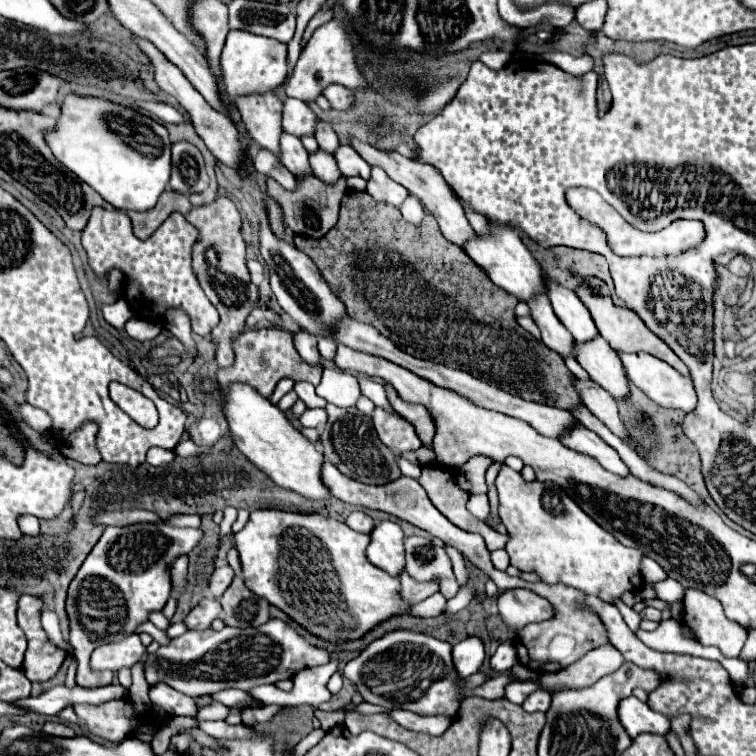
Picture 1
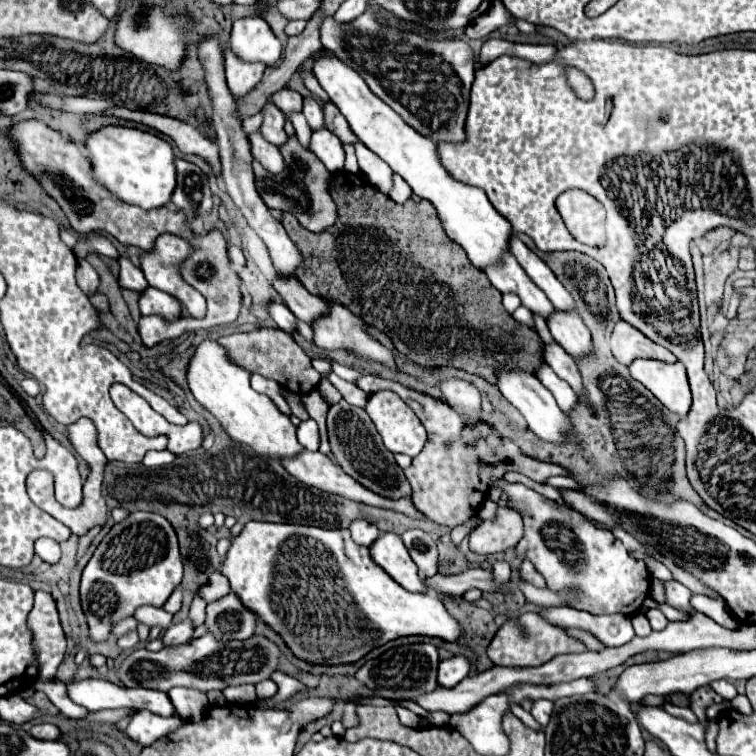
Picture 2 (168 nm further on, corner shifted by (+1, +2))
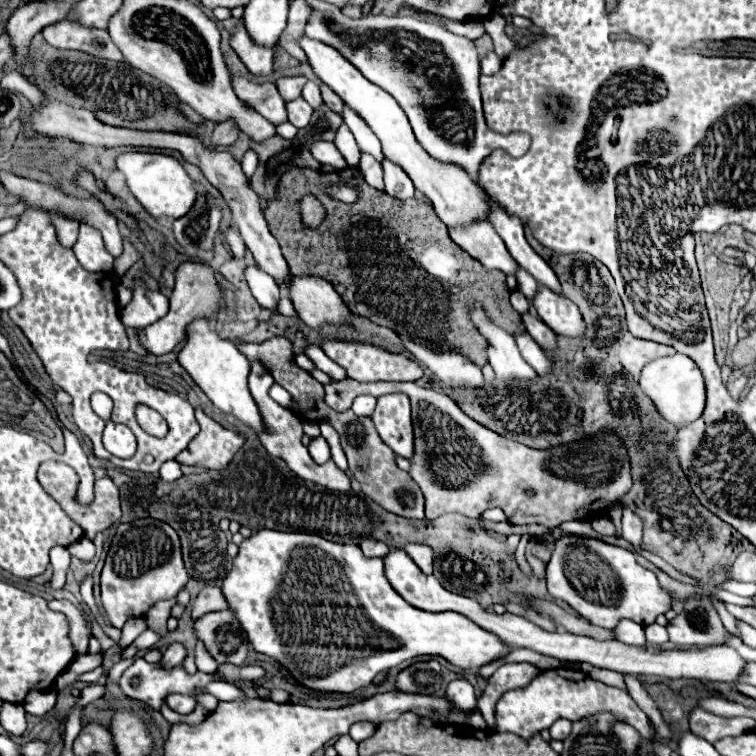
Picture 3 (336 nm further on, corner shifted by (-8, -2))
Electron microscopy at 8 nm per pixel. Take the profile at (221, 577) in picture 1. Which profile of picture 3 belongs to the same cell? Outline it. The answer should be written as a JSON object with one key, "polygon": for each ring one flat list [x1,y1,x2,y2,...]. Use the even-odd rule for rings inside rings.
{"polygon":[[208,585,198,593,198,597,192,605,192,619,198,619,198,617,202,617,204,613,210,613,210,611,222,611,226,607,228,607,228,601,226,601,222,589]]}

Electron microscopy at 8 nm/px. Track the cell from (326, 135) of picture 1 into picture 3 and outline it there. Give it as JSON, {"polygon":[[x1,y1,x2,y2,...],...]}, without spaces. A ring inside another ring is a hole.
{"polygon":[[312,81,306,83,306,87,304,87,304,91,302,91,302,97,310,103,312,109,318,109,318,107,324,103,322,97,320,97,320,89,318,89,318,85,312,83]]}

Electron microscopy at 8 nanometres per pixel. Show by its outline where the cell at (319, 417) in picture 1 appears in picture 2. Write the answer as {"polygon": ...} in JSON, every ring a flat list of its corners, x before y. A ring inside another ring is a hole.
{"polygon":[[307,419,299,425,297,429,297,439,299,443,307,449,307,451,317,451,319,449,319,431,317,431,317,423,313,419]]}

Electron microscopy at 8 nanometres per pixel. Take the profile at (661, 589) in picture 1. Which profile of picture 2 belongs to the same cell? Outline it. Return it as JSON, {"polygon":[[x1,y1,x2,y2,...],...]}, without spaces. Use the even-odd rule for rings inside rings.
{"polygon":[[693,595,691,605,695,607,695,611,707,615,709,619,713,619,715,623,719,623,725,629,741,627,741,621,737,621,737,617,729,611,725,601,715,601,715,599,709,599,705,595]]}

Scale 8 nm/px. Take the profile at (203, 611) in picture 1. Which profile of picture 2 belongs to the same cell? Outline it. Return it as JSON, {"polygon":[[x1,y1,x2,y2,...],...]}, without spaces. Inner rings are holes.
{"polygon":[[189,619,181,621,181,623,175,623,167,631,163,631,163,647,187,643,191,639,191,635,193,635,193,627,191,627]]}

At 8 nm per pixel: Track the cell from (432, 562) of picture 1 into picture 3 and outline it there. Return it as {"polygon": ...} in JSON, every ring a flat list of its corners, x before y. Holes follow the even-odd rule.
{"polygon":[[408,543,408,545,404,545,404,551,416,561,416,565,424,573,432,573,434,553,432,553,432,547,430,545,424,545,424,543]]}

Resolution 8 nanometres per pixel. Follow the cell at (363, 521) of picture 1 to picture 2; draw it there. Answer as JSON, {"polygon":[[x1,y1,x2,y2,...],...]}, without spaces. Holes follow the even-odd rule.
{"polygon":[[353,521,351,527,351,537,357,545,365,545,365,547,371,547,375,543,375,539,379,537,379,529,367,521]]}

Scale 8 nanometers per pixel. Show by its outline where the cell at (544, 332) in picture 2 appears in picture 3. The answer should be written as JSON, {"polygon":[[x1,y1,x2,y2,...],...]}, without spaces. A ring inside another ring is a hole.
{"polygon":[[522,267,518,268,516,279,520,291,527,299,532,300,538,288,535,279]]}

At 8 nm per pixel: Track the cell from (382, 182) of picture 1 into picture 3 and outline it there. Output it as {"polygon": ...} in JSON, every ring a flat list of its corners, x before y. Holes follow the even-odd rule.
{"polygon":[[344,107,344,115,342,115,342,117,344,117,344,123,350,127,350,131,354,133,360,151,372,155,378,163,382,163,382,161,384,161,384,155,382,155,382,151,380,151,380,141,378,141,376,135,370,131,370,127,364,125,364,121,360,121,360,117,358,117,352,109,348,109,348,107]]}

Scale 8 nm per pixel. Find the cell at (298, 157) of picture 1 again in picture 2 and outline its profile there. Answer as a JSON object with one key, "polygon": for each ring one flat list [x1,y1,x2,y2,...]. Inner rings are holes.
{"polygon":[[265,103,261,111,263,111,263,123,261,123,261,129,259,131,273,145,277,145,277,147,283,145,283,141,287,141,287,133,283,129,285,115,273,103]]}

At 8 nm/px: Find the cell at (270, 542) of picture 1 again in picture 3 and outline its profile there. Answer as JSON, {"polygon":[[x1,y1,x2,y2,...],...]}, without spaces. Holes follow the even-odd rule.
{"polygon":[[260,529,258,533,250,535,248,539,242,541,238,555,234,557,234,565,232,571,226,575,224,585,222,585,224,597,230,603,230,609,236,613,236,619,240,621,242,629,248,633,248,641,252,643,252,647,276,661,280,661,298,683,316,689,316,691,324,691,324,693,354,693,362,687,366,687,368,683,372,683,372,679,382,673,388,667,394,667,410,657,416,655,442,655,444,659,448,659,452,665,460,667,460,669,478,669,486,663,490,663,492,659,498,659,502,655,506,655,510,649,490,631,484,631,482,627,478,627,474,621,470,621,468,617,460,615,460,613,452,613,452,611,444,611,444,613,424,613,422,609,416,609,412,605,408,605,408,601,404,601,396,589,392,589,390,581,384,575,384,563,380,557,368,559,364,557,364,553,360,551,358,545,340,545,340,543,332,543,326,541,318,535,310,535,310,533,282,532,272,531,272,529]]}

